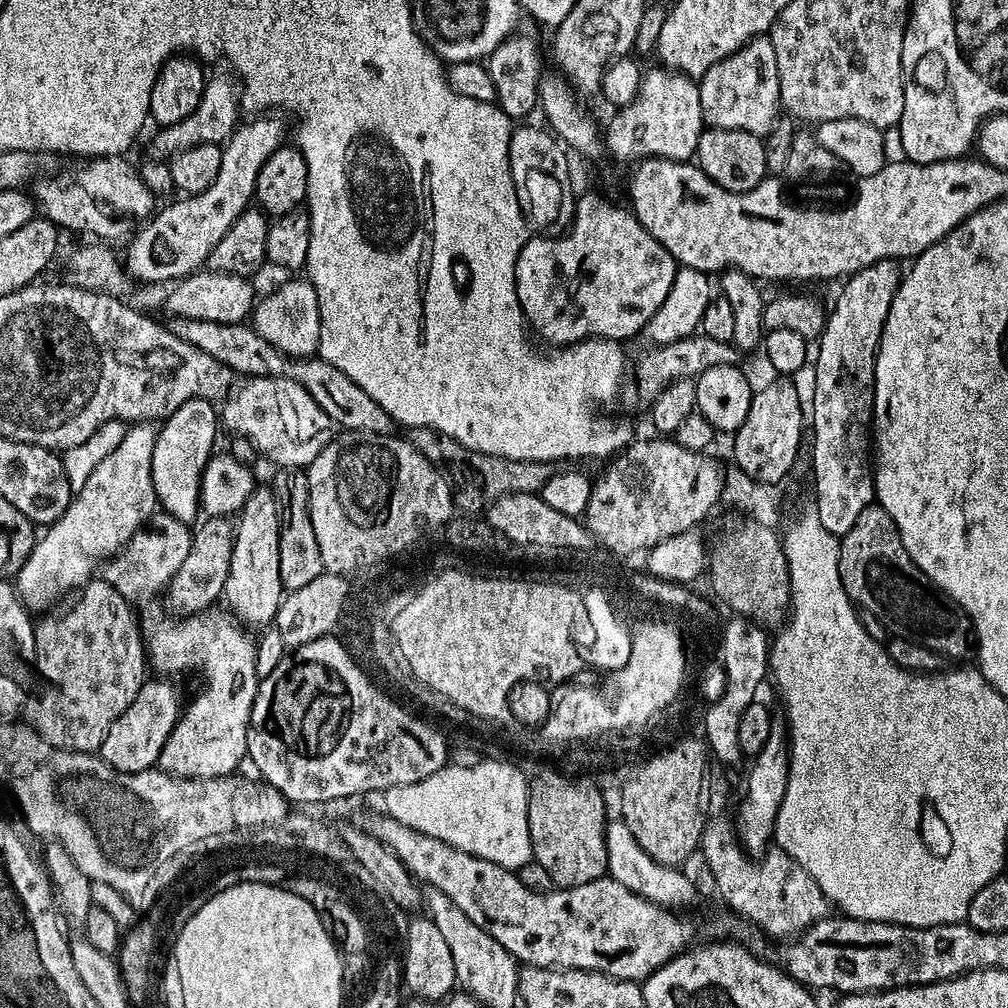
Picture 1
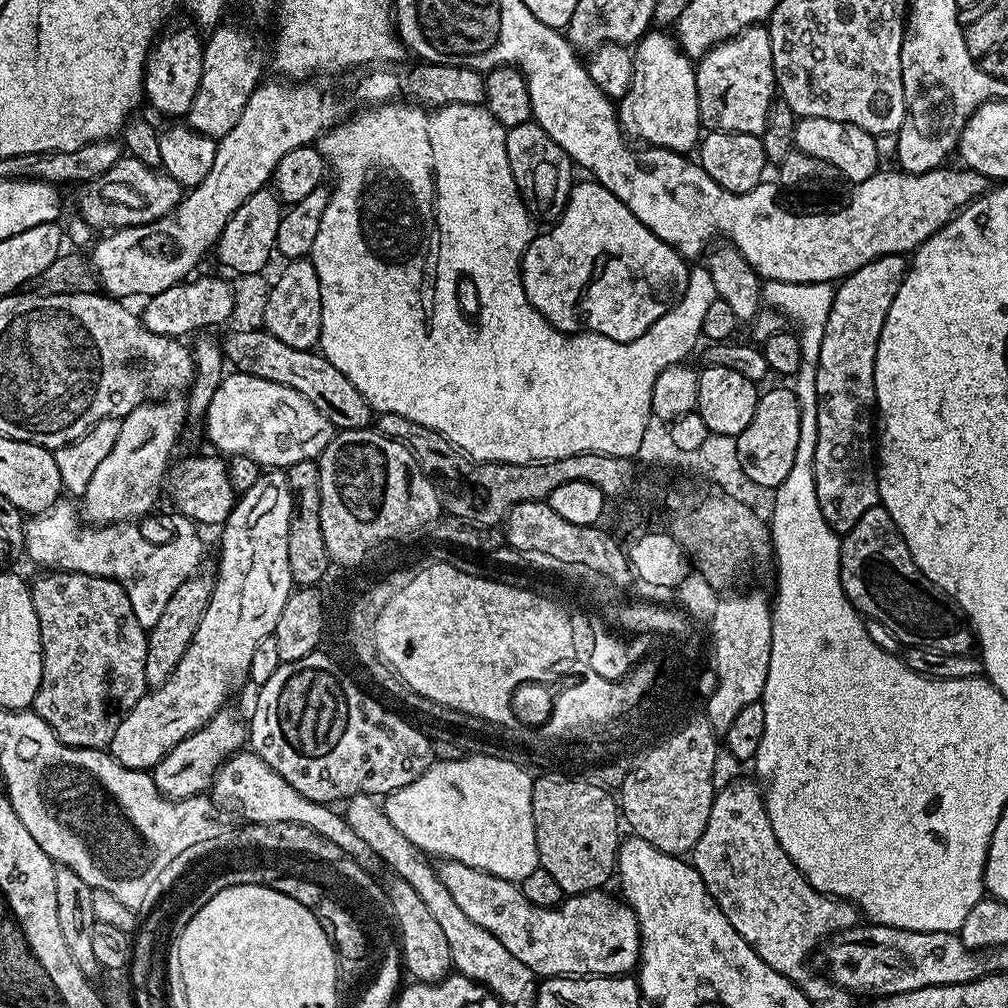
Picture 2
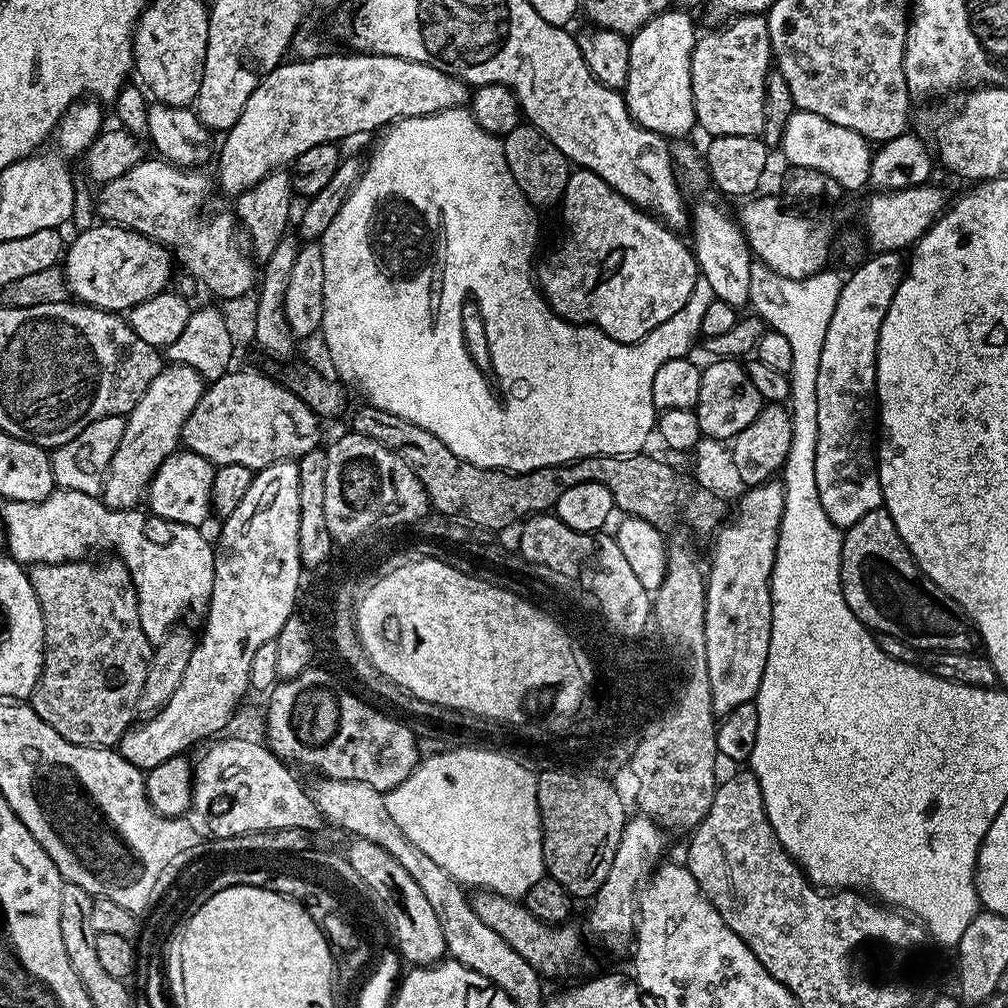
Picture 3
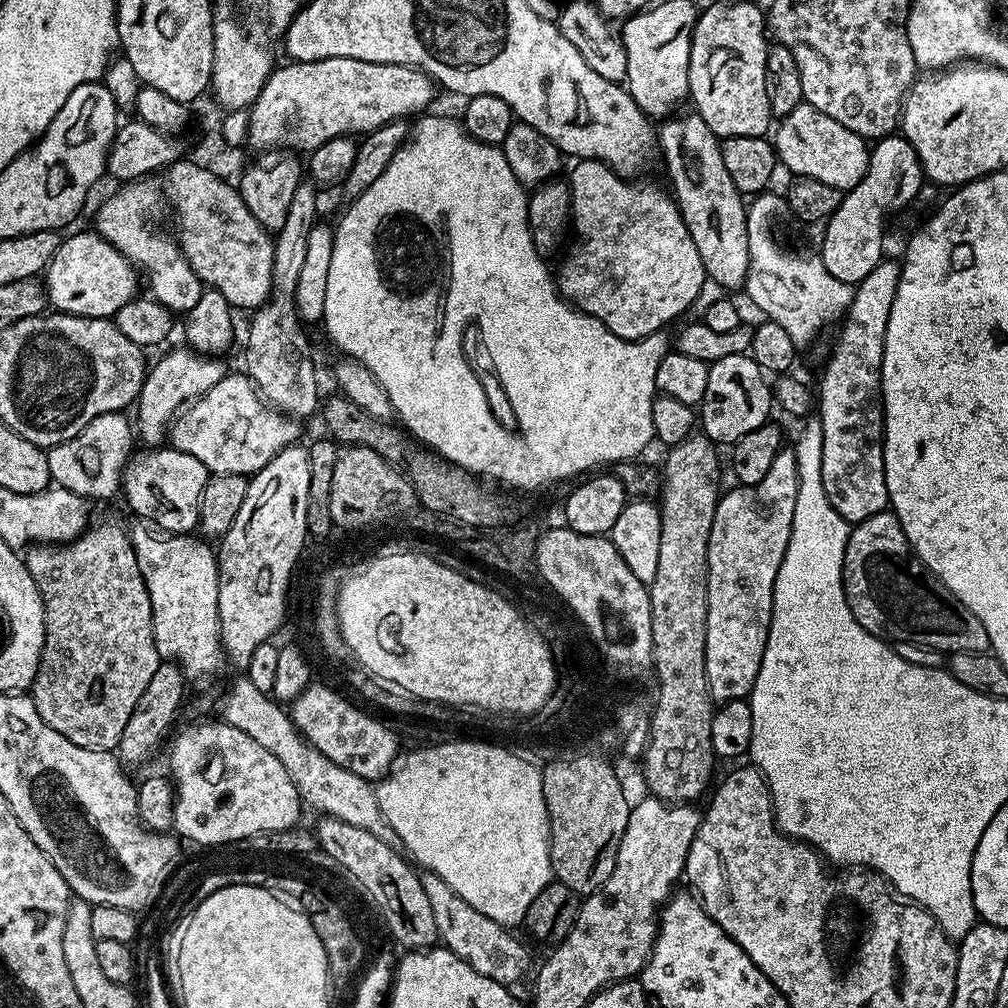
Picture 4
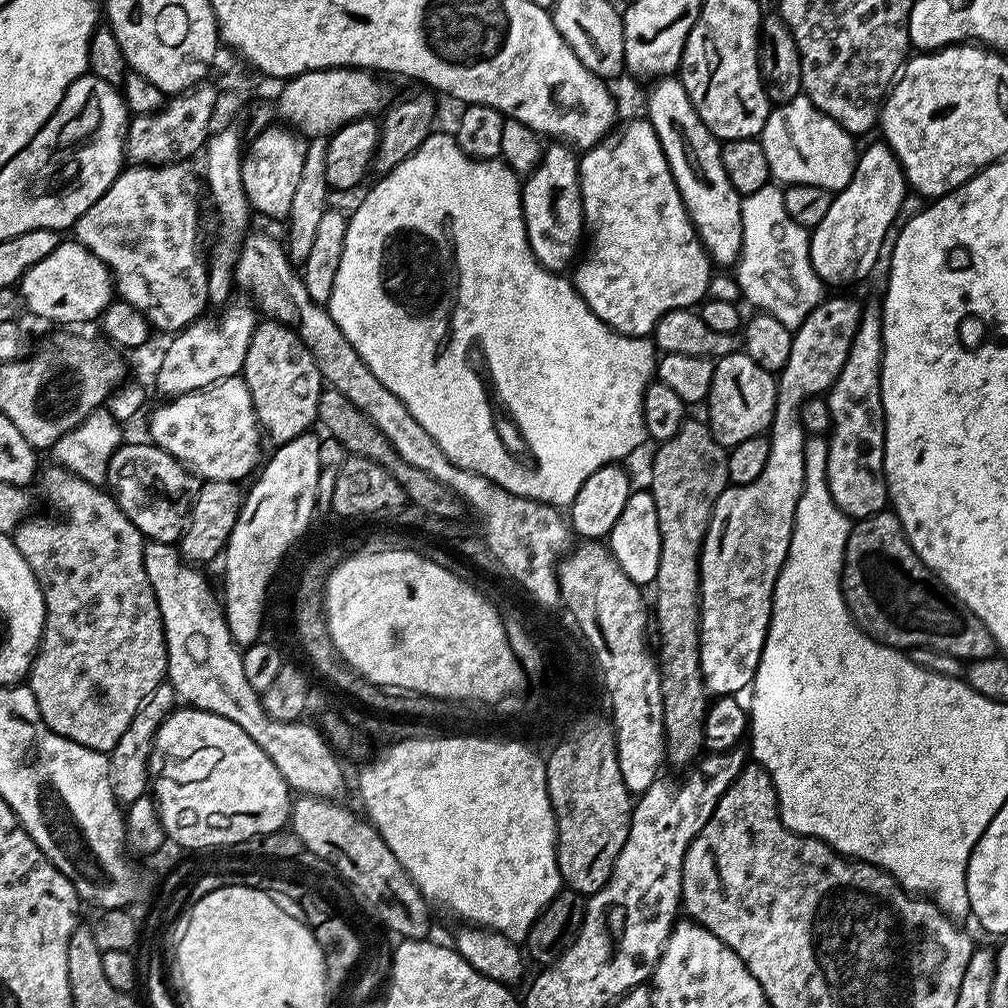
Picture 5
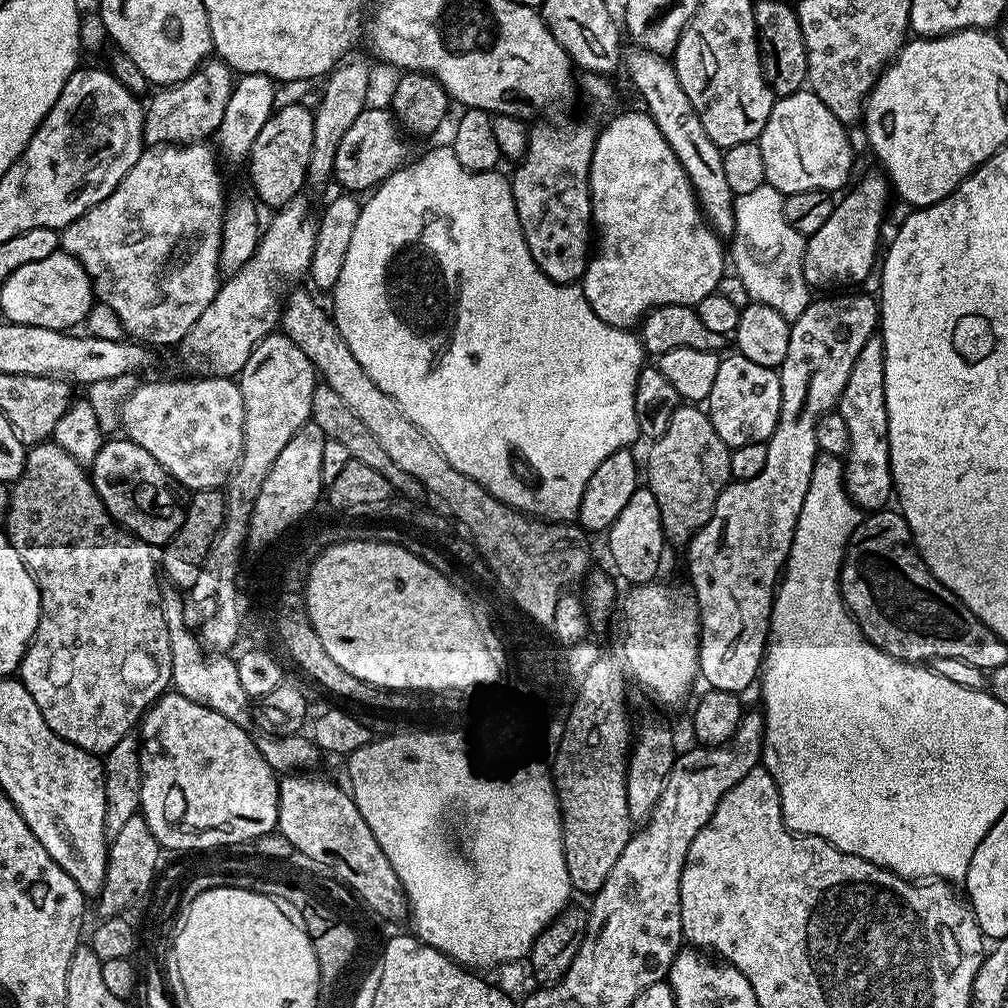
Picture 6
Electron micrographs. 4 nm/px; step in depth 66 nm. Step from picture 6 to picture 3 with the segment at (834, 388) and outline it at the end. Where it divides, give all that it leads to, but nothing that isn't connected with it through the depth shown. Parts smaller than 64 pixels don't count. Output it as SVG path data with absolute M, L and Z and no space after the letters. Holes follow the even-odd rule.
M773 478L767 480L764 484L749 487L735 506L737 508L734 508L730 516L732 524L725 523L715 533L714 541L716 540L716 545L712 548L712 569L709 567L706 572L706 618L704 619L704 629L706 630L706 666L708 667L710 690L712 691L712 710L720 718L723 718L726 714L730 714L730 710L734 710L734 706L742 706L743 704L750 704L755 701L758 694L758 686L762 682L762 674L766 670L766 658L770 650L770 630L772 629L772 589L770 587L772 583L772 567L776 561L778 534L780 533L782 514L784 513L783 483L779 479Z

